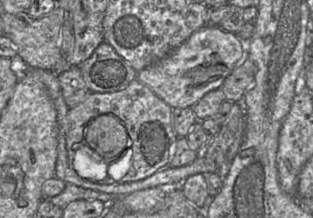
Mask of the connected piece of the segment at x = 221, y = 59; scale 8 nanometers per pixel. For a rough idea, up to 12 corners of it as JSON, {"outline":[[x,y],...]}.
{"outline":[[206,25],[136,79],[172,109],[193,107],[246,57]]}

